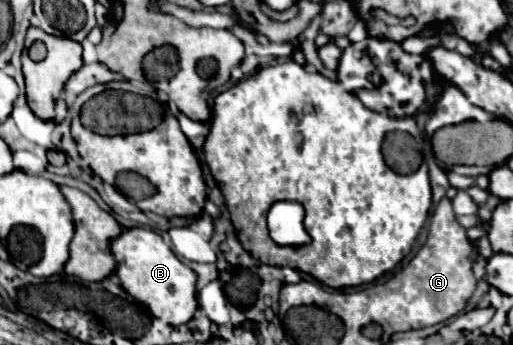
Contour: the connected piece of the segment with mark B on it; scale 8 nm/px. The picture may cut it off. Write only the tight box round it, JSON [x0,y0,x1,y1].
[110,226,198,326]

